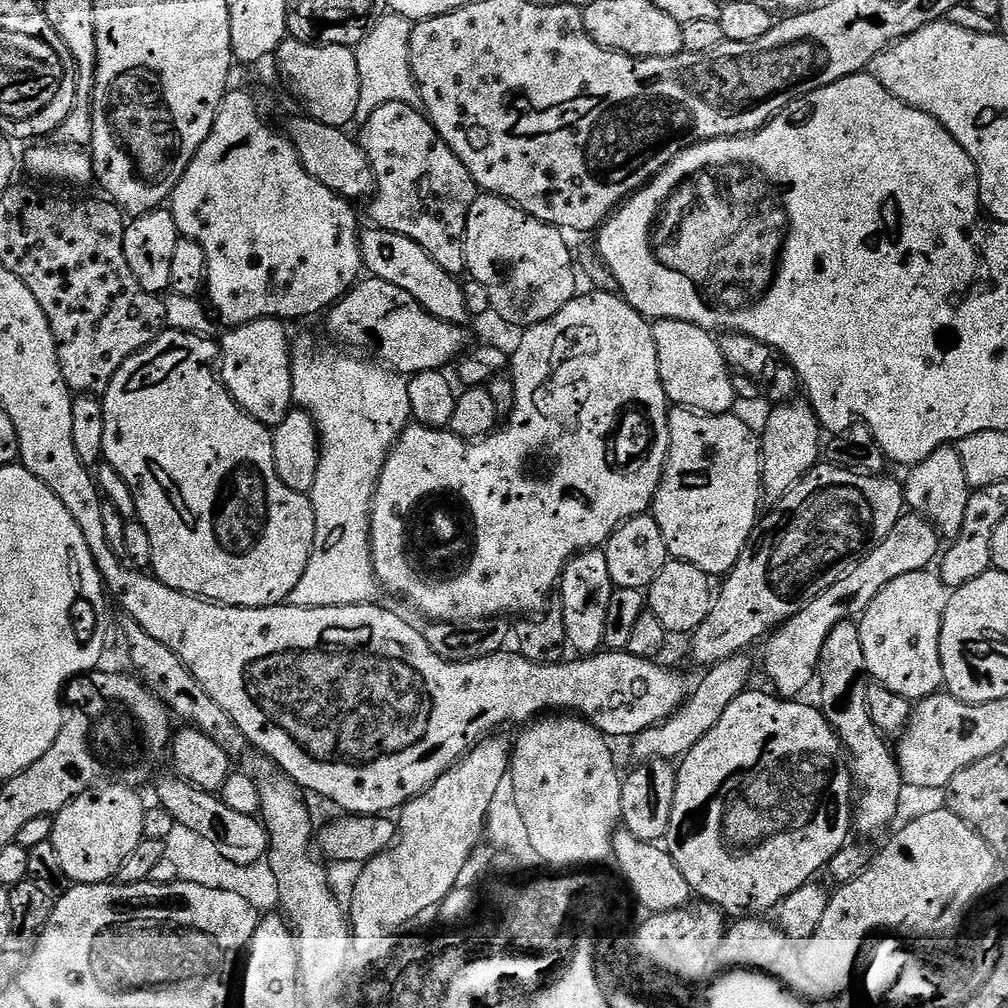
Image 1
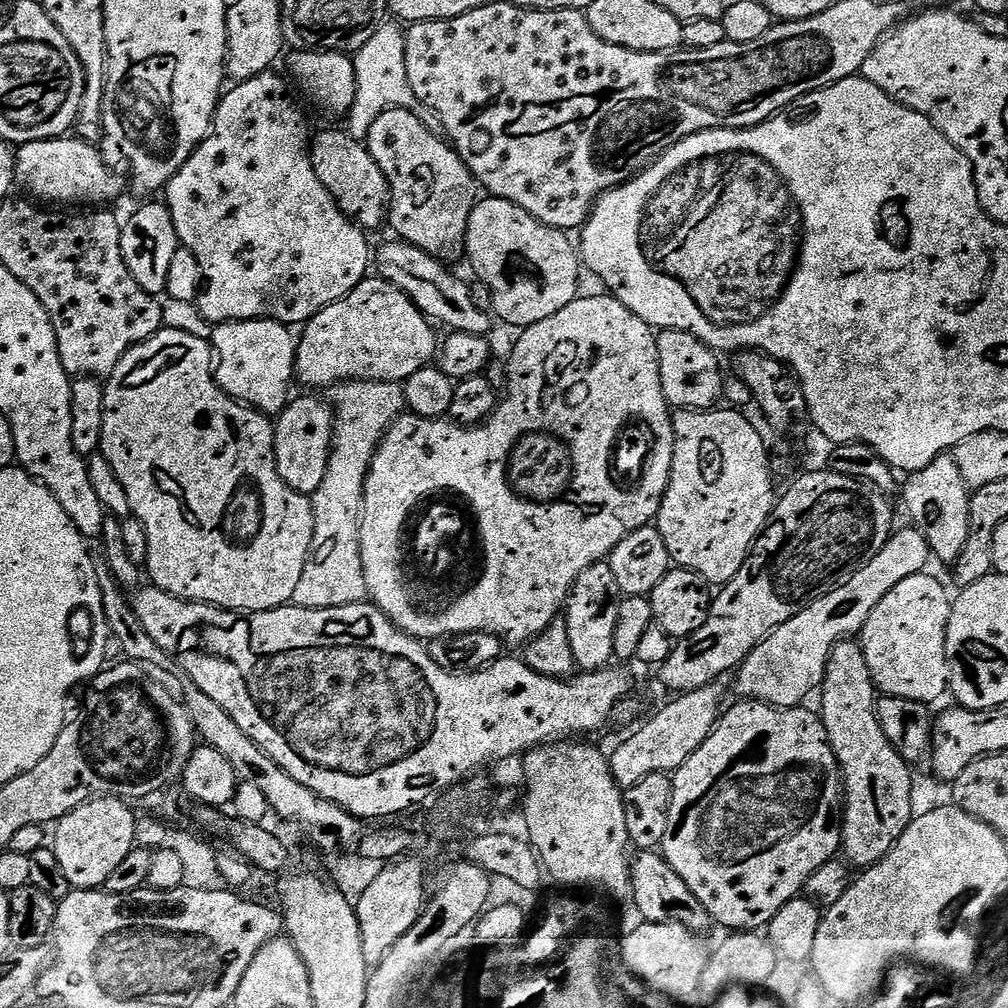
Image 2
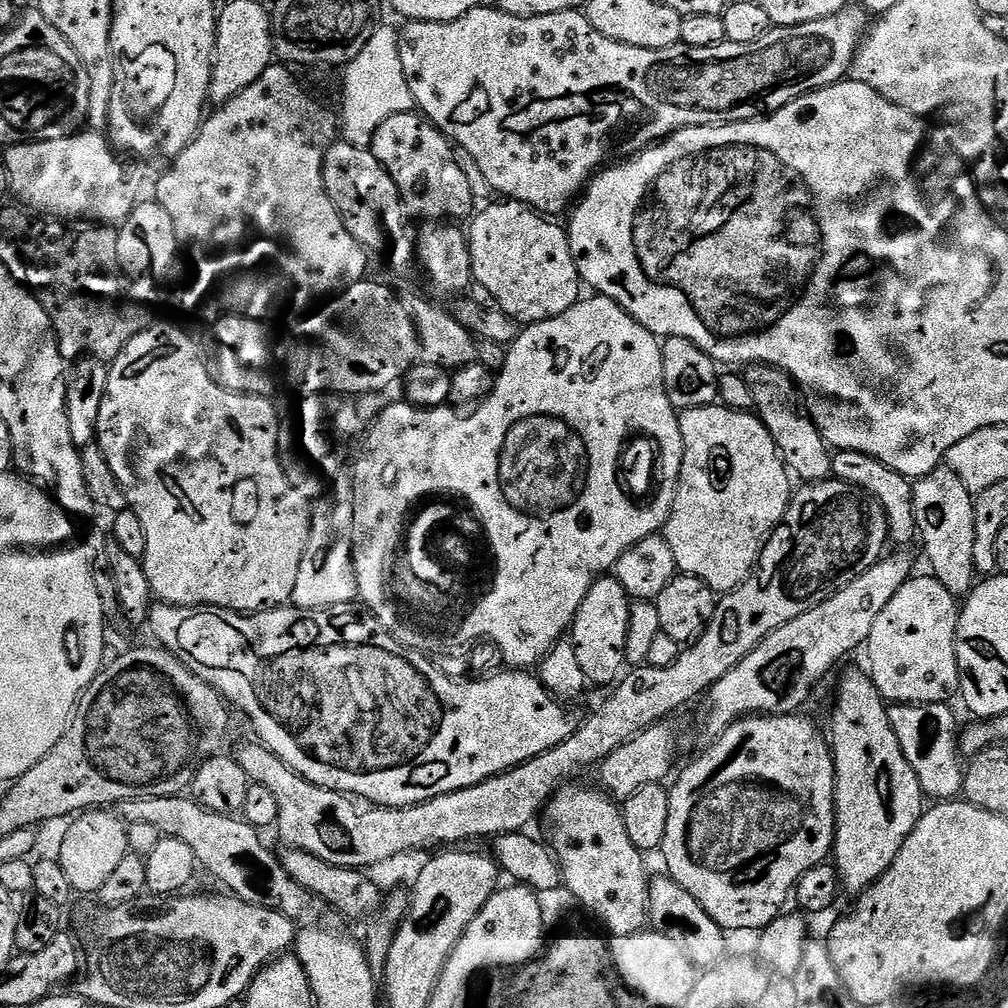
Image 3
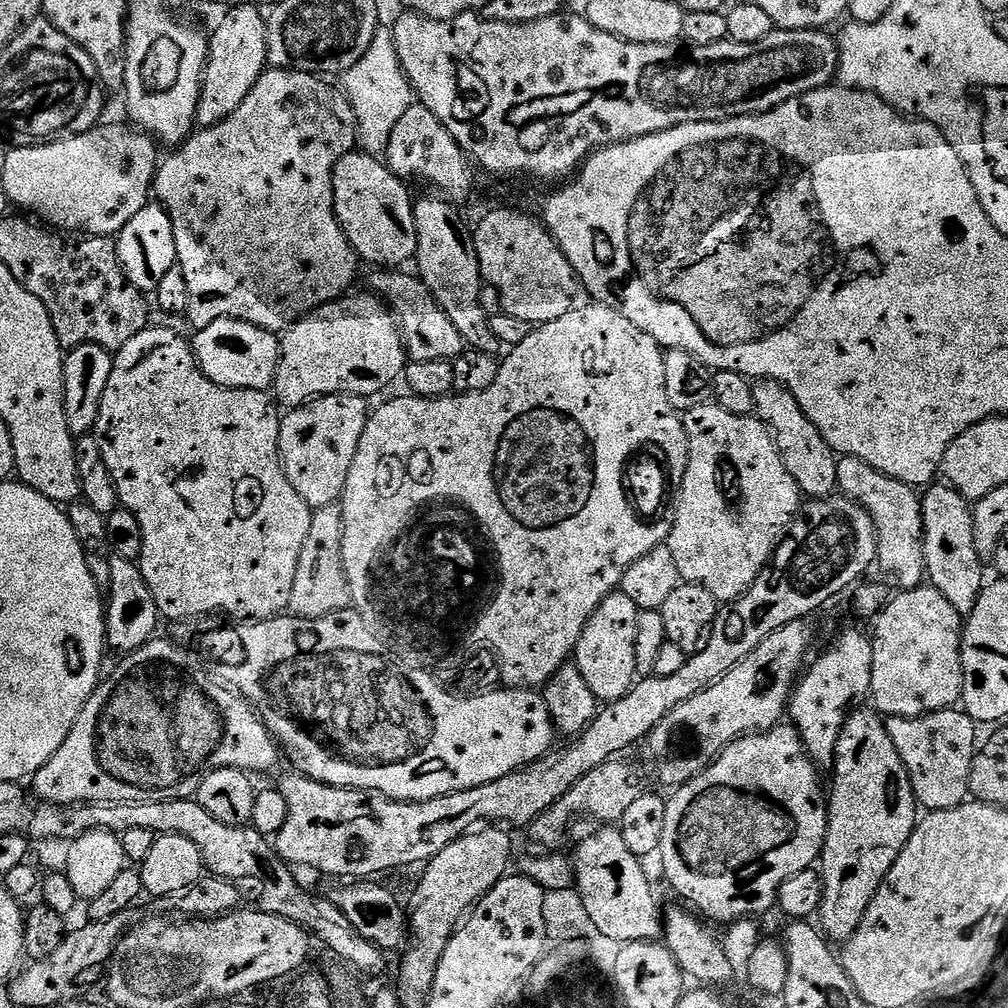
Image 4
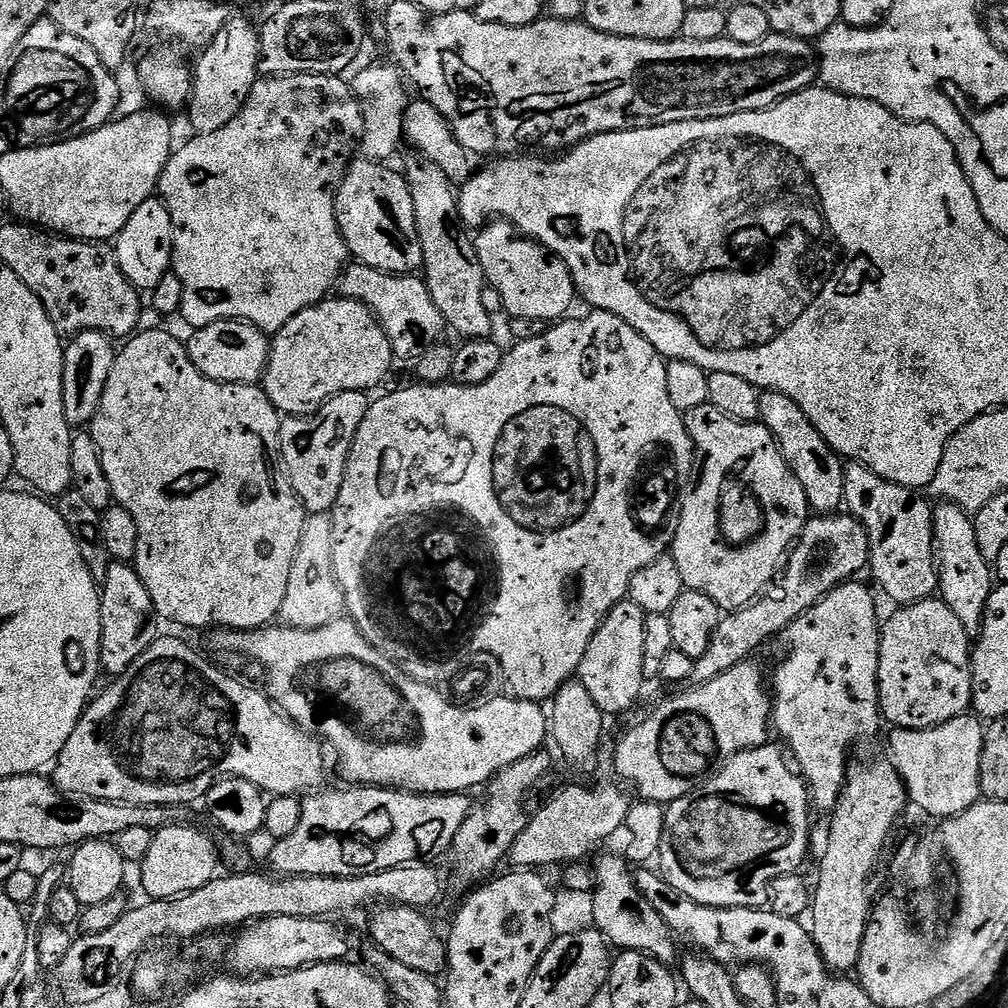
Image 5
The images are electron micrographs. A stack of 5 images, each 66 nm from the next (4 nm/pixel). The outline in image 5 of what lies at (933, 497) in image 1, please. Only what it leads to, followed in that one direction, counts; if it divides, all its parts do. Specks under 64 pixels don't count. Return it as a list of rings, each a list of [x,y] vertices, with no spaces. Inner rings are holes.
[[[940,502],[932,509],[939,599],[954,610],[958,622],[962,622],[967,632],[976,634],[984,621],[986,602],[994,587],[994,572],[990,561],[982,558],[982,550],[978,550],[978,538],[974,538],[972,522],[973,517],[956,504]]]

